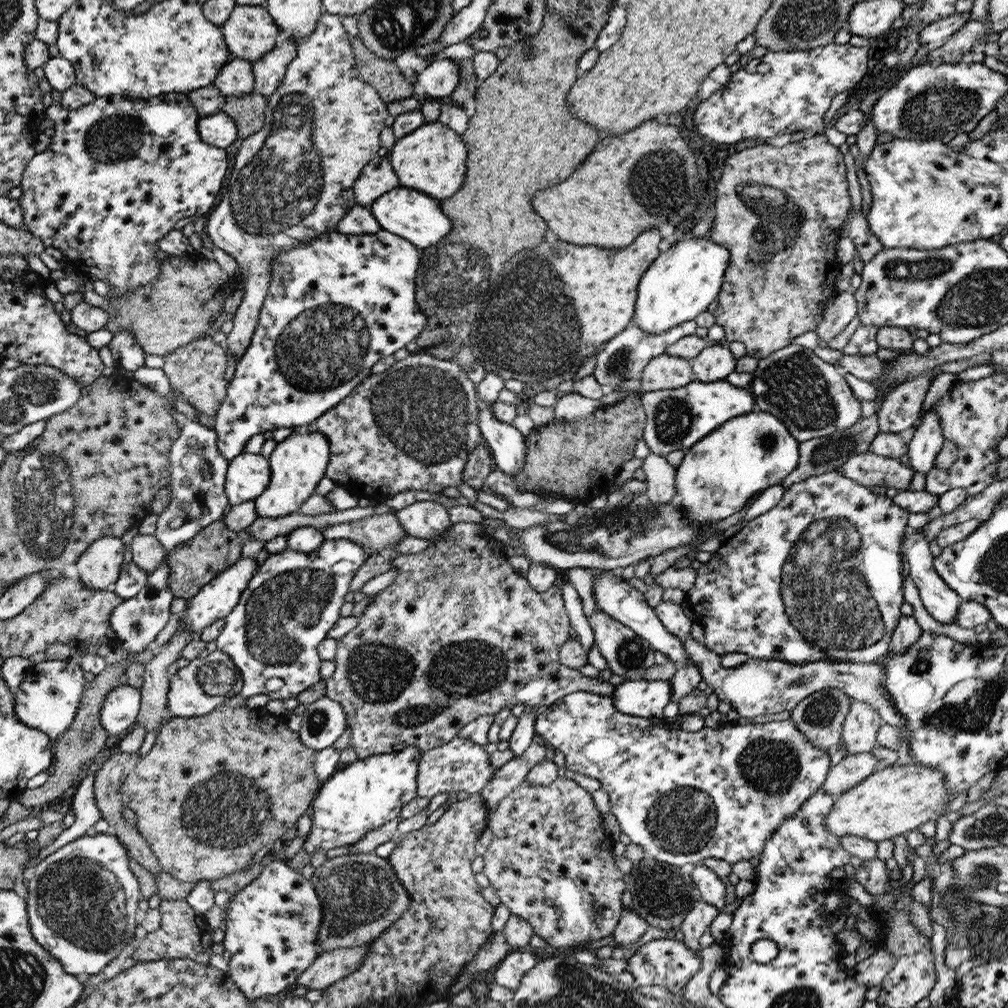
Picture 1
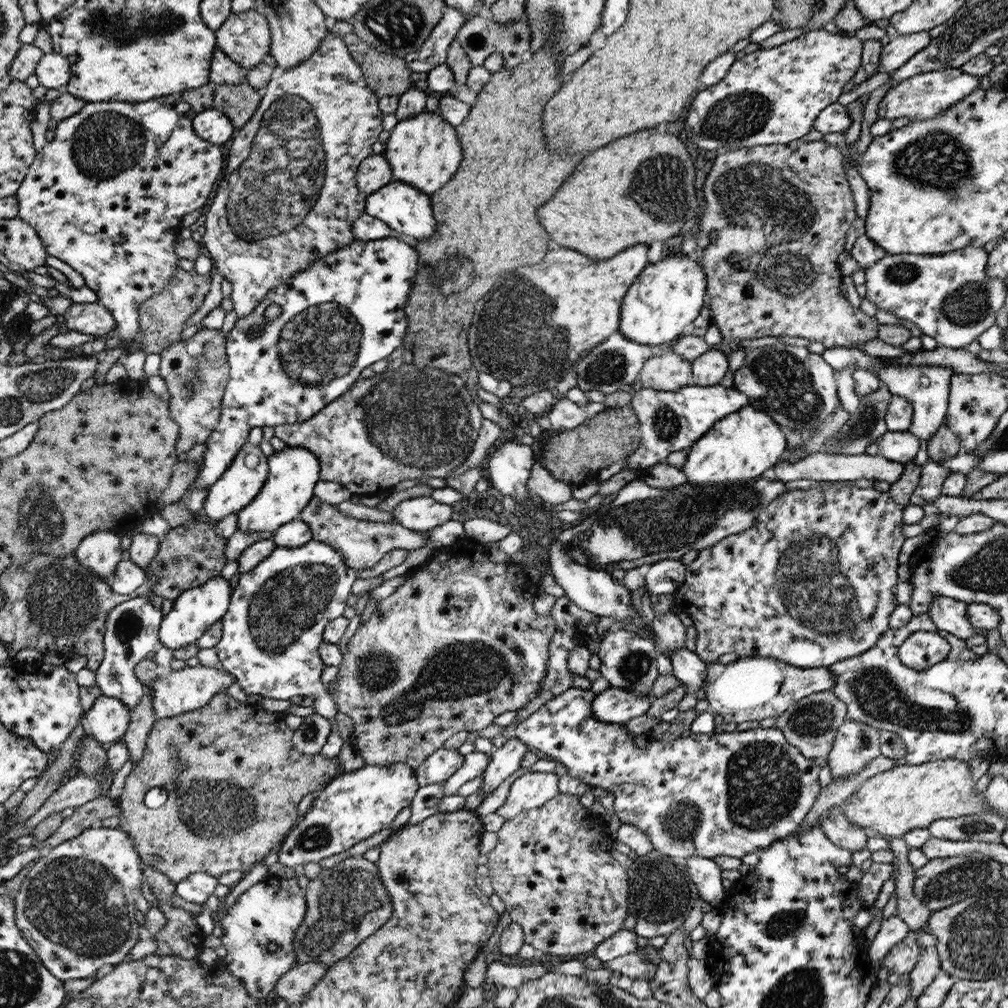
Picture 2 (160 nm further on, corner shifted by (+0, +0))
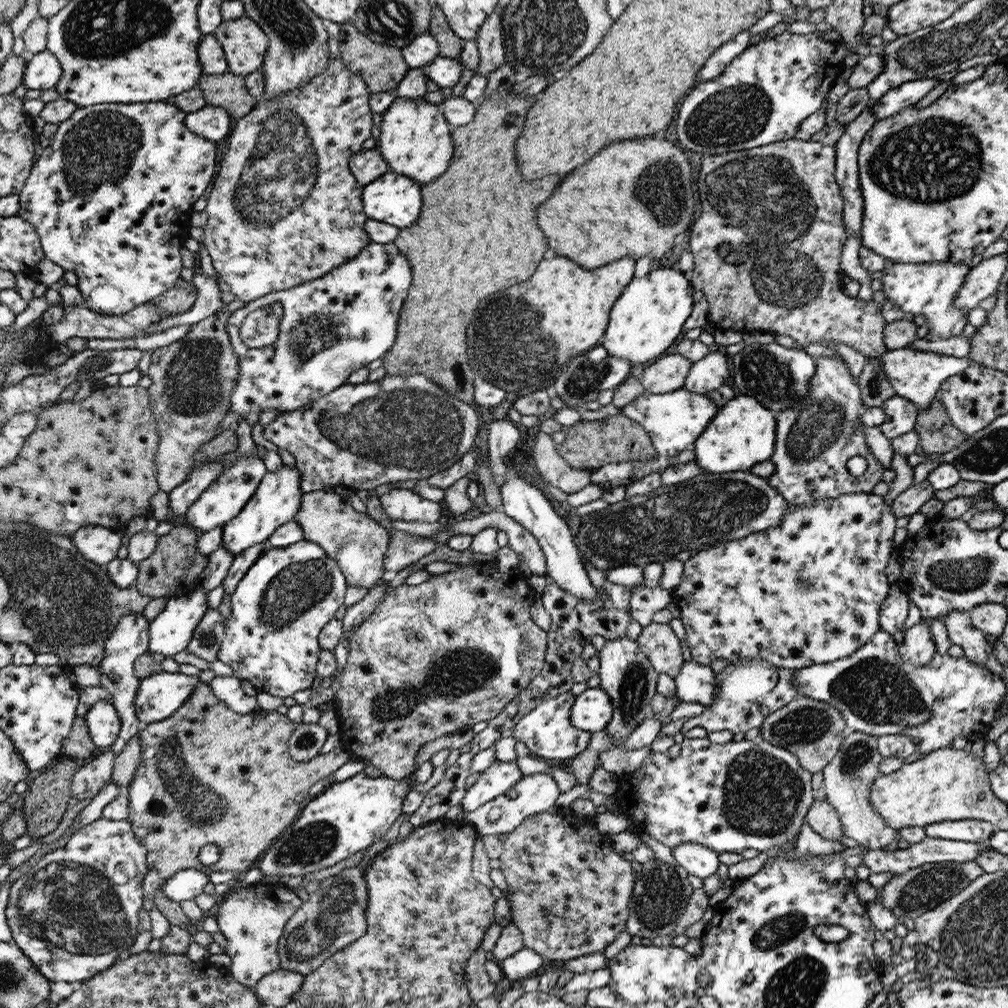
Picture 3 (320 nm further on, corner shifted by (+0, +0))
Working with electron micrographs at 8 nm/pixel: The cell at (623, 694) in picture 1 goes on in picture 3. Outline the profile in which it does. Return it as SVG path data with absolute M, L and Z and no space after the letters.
M599 687L589 688L575 696L570 709L570 722L580 730L598 732L608 724L612 713L610 697Z

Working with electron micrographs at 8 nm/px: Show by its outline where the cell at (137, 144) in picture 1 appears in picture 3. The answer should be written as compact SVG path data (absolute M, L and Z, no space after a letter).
M168 100L134 104L102 103L92 107L78 107L67 120L58 126L58 131L52 137L49 146L42 151L40 158L36 161L33 174L30 175L24 191L18 194L21 207L17 215L34 225L48 260L62 266L64 270L75 272L78 278L77 287L84 296L84 306L94 312L104 315L127 313L133 308L140 307L141 304L160 298L180 278L180 272L182 272L180 248L184 246L184 240L186 240L192 204L212 184L212 176L216 172L216 158L218 158L216 143L206 140L206 137L197 136L196 133L189 130L185 125L186 116L186 112L178 108L176 104L170 104Z

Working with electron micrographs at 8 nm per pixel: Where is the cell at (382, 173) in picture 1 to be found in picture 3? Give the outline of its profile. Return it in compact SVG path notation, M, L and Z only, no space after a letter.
M375 146L371 149L362 149L360 152L355 152L354 156L350 157L348 166L354 178L361 182L363 186L368 186L368 184L386 174L388 164L384 162L384 159L385 157Z

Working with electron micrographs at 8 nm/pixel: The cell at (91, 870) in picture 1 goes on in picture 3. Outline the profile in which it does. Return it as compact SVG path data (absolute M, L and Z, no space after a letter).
M98 818L96 822L85 825L78 829L62 848L56 849L51 853L46 853L42 856L40 861L34 866L30 867L28 871L19 879L11 884L7 909L5 910L7 924L10 927L12 938L18 944L18 948L33 961L33 965L51 982L83 982L92 979L94 975L112 967L116 956L124 950L128 950L132 946L132 942L138 936L138 914L142 908L142 882L146 876L146 847L142 844L142 840L138 838L134 828L130 822L126 820L106 820L106 818Z

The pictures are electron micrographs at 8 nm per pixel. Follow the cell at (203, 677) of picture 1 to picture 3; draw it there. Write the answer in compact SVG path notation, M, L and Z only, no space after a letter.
M160 672L142 679L136 698L138 720L145 725L172 717L200 682L200 677L180 672Z

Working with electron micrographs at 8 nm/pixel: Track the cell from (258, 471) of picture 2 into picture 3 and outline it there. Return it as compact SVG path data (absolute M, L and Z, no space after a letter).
M246 421L239 422L235 433L239 438L239 444L236 446L236 450L239 452L237 461L232 467L225 468L212 486L186 512L186 522L198 532L212 531L213 528L225 525L229 520L240 514L244 510L246 503L256 494L261 480L265 478L267 473L263 459L257 456L260 447L252 439L251 426Z

